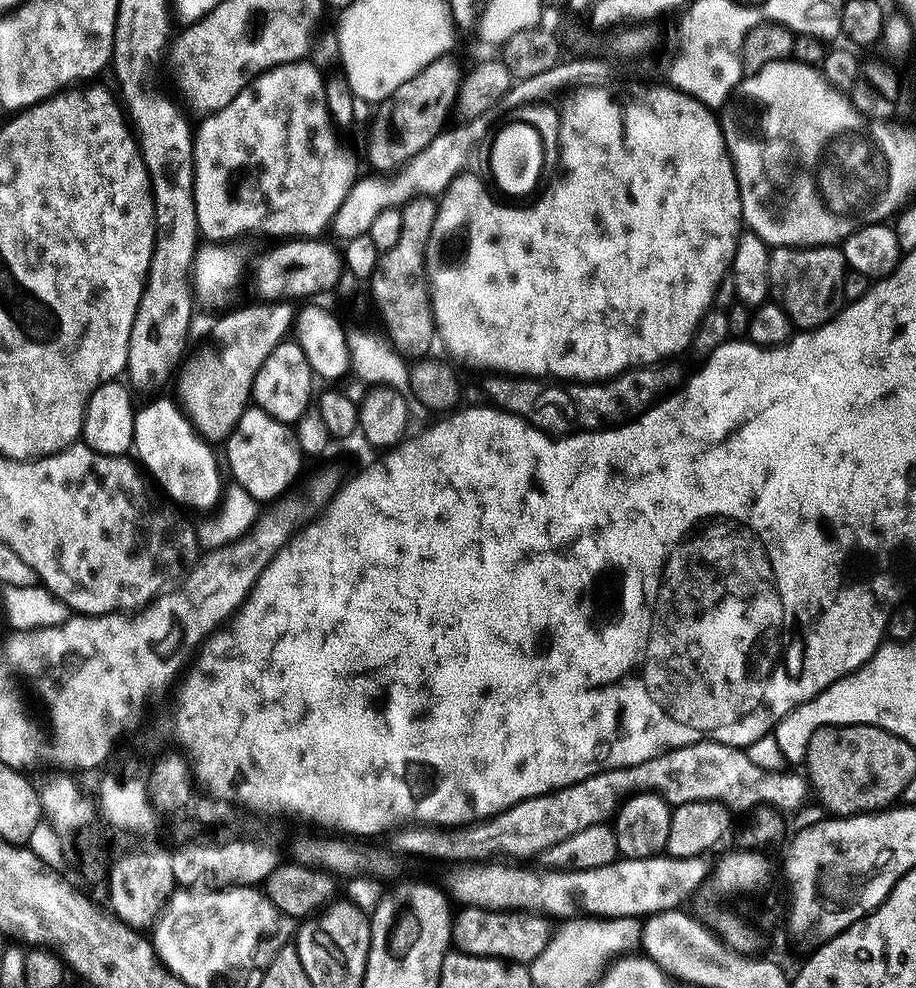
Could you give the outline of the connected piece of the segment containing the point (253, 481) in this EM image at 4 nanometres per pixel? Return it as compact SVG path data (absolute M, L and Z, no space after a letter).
M250 406L245 410L229 434L226 447L226 468L227 471L228 468L232 471L231 479L241 484L257 502L279 501L283 497L280 495L295 482L296 475L300 472L302 453L296 441L295 431L278 418L266 414L266 410L261 408Z

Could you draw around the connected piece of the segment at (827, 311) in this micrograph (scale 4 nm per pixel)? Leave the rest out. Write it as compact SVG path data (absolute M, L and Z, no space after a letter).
M773 247L770 251L768 291L771 299L784 307L797 329L821 328L823 324L833 320L842 307L842 282L845 271L844 254L839 247Z

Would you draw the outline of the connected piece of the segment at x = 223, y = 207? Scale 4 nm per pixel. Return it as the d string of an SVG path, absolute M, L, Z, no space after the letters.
M307 59L296 60L293 64L274 66L268 72L263 72L230 106L222 106L222 110L209 112L194 132L192 153L196 163L196 177L194 178L194 202L196 203L196 217L200 227L201 237L208 242L232 242L239 236L280 236L276 238L316 238L321 235L324 227L331 225L336 218L336 211L342 206L346 194L358 179L358 173L352 169L350 161L344 157L344 152L336 142L337 129L332 122L332 113L328 111L328 94L326 91L326 79L315 68L308 64Z

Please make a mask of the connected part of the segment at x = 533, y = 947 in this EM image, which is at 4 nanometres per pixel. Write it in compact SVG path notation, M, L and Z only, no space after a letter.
M464 906L452 918L452 944L455 951L471 956L493 956L496 960L527 966L548 946L548 940L554 931L553 925L548 923L550 920L547 915L529 910Z

